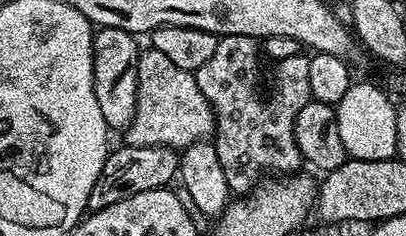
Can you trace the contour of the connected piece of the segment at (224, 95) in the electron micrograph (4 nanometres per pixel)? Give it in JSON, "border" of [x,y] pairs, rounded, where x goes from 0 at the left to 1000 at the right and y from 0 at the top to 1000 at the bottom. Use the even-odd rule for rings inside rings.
{"border":[[[549,144],[522,242],[475,301],[493,390],[527,466],[522,597],[532,661],[542,661],[542,712],[552,712],[569,809],[586,831],[613,822],[658,729],[709,742],[749,703],[739,627],[729,627],[724,525],[739,458],[768,428],[759,373],[764,246],[736,220],[682,263],[672,284],[675,386],[653,432],[635,386],[635,229],[640,246],[638,165]]]}

